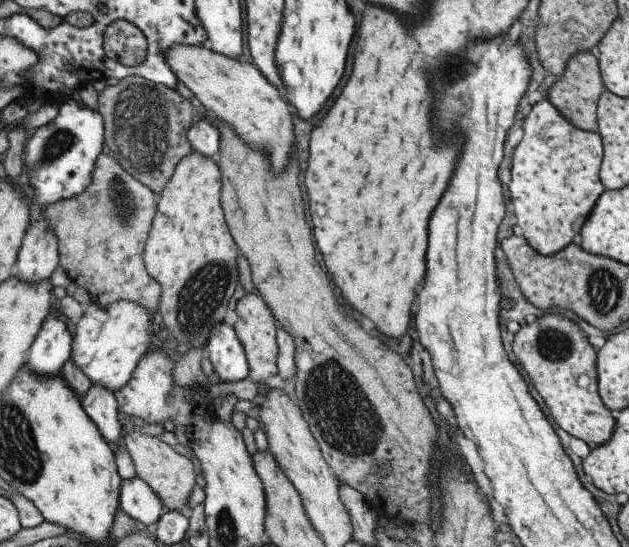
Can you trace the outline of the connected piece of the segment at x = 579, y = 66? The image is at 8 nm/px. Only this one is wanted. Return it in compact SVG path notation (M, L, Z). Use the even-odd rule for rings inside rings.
M591 51L575 53L565 67L565 74L560 76L548 92L548 101L573 125L587 132L599 132L598 102L605 90L598 59Z

